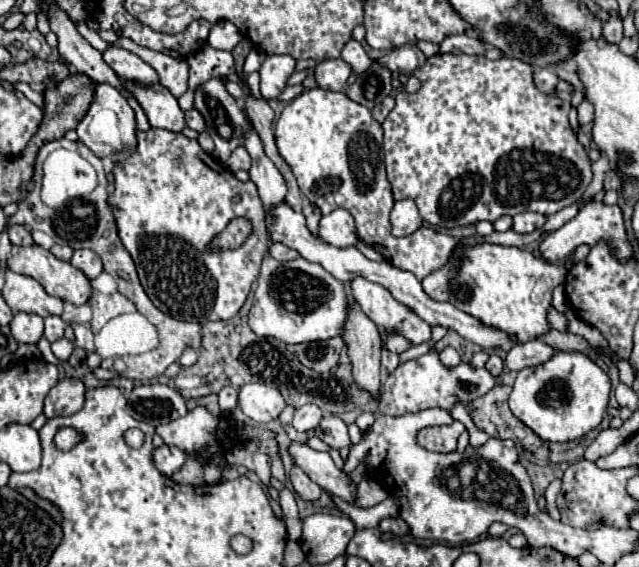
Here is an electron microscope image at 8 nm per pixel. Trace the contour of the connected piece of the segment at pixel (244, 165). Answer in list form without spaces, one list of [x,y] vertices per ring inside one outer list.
[[[236,148],[236,150],[230,154],[226,166],[228,166],[232,172],[238,172],[238,170],[246,170],[246,172],[248,172],[250,166],[252,166],[252,158],[250,158],[250,154],[248,154],[246,150]]]

